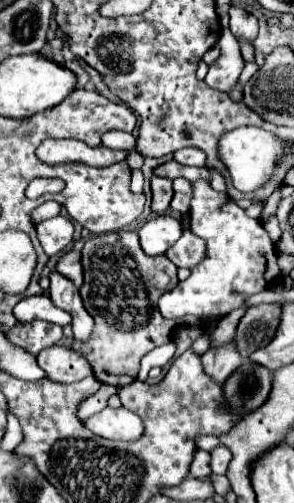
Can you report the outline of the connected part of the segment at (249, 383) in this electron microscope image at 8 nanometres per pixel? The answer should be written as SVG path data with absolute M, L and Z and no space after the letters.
M244 358L240 368L234 370L222 384L222 412L234 412L238 422L266 404L272 390L272 372Z

